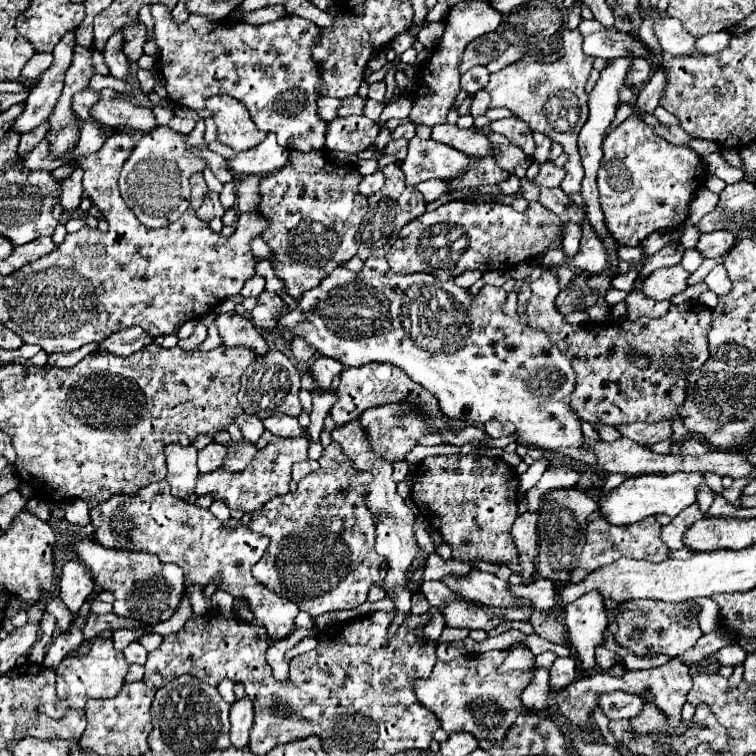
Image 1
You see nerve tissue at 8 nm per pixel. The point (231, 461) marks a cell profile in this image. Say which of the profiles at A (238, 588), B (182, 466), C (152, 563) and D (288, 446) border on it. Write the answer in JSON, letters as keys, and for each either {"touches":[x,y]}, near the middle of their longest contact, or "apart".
{"A":"apart","B":"apart","C":"apart","D":{"touches":[241,469]}}

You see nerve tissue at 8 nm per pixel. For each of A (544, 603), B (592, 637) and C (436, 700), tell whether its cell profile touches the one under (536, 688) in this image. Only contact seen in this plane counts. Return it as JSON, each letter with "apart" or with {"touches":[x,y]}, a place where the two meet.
{"A":"apart","B":"apart","C":{"touches":[523,689]}}

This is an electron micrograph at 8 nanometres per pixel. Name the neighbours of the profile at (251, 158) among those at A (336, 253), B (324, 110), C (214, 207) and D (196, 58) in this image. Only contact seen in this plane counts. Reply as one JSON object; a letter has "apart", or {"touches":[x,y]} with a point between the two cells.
{"A":{"touches":[281,167]},"B":"apart","C":"apart","D":{"touches":[278,142]}}

